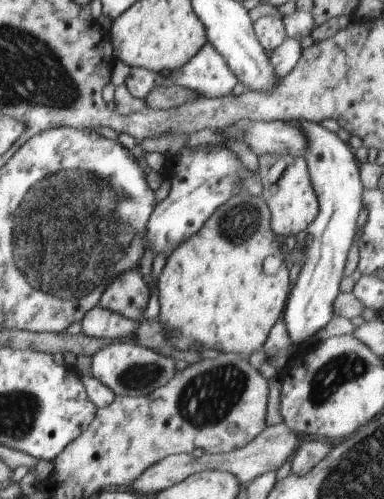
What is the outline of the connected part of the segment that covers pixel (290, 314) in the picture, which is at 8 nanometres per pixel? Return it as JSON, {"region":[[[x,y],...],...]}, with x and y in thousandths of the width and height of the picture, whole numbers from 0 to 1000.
{"region":[[[792,242],[758,248],[781,255],[802,277],[794,321],[802,331],[810,371],[828,399],[828,437],[797,459],[802,495],[794,503],[794,515],[799,521],[784,533],[784,547],[773,565],[768,565],[768,573],[763,573],[763,581],[755,583],[734,633],[758,683],[779,695],[849,655],[872,633],[870,603],[885,589],[885,569],[904,531],[904,513],[909,513],[909,501],[914,501],[919,477],[927,471],[935,427],[948,413],[948,375],[938,353],[938,325],[919,311],[904,287],[885,281],[878,269],[852,263],[831,246]]]}

